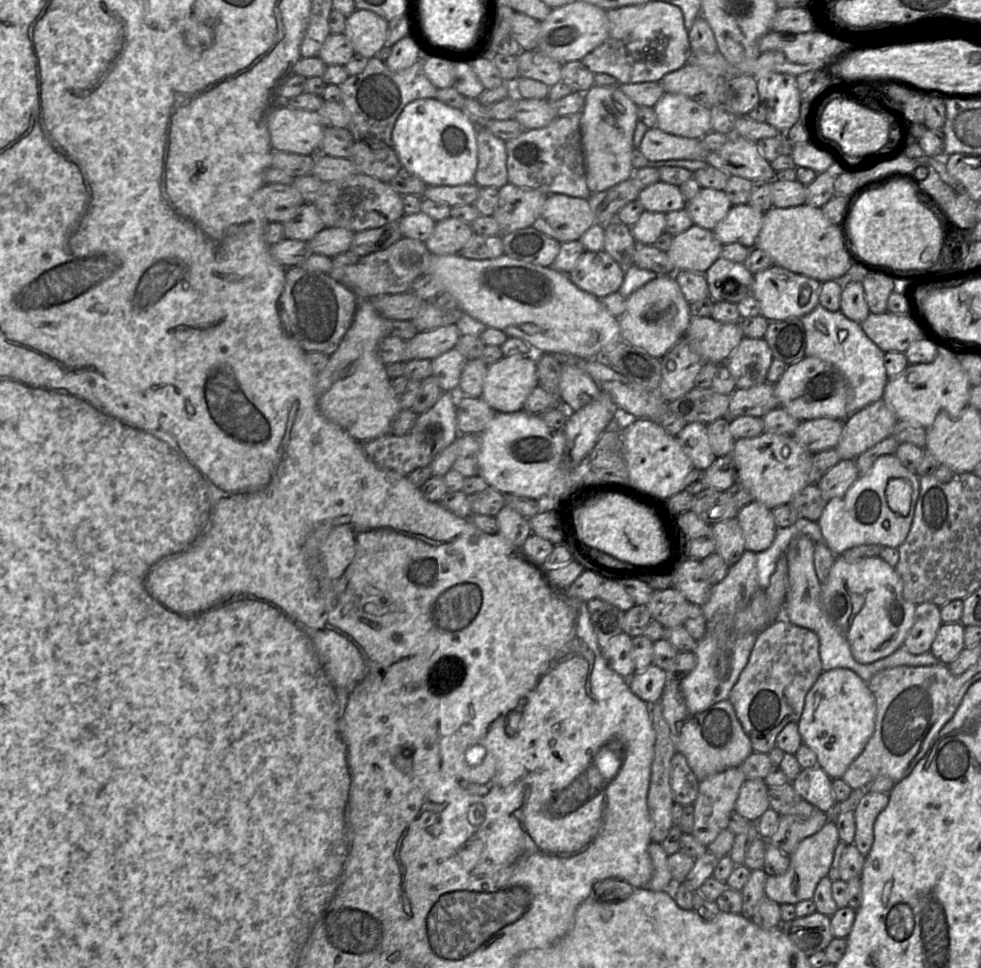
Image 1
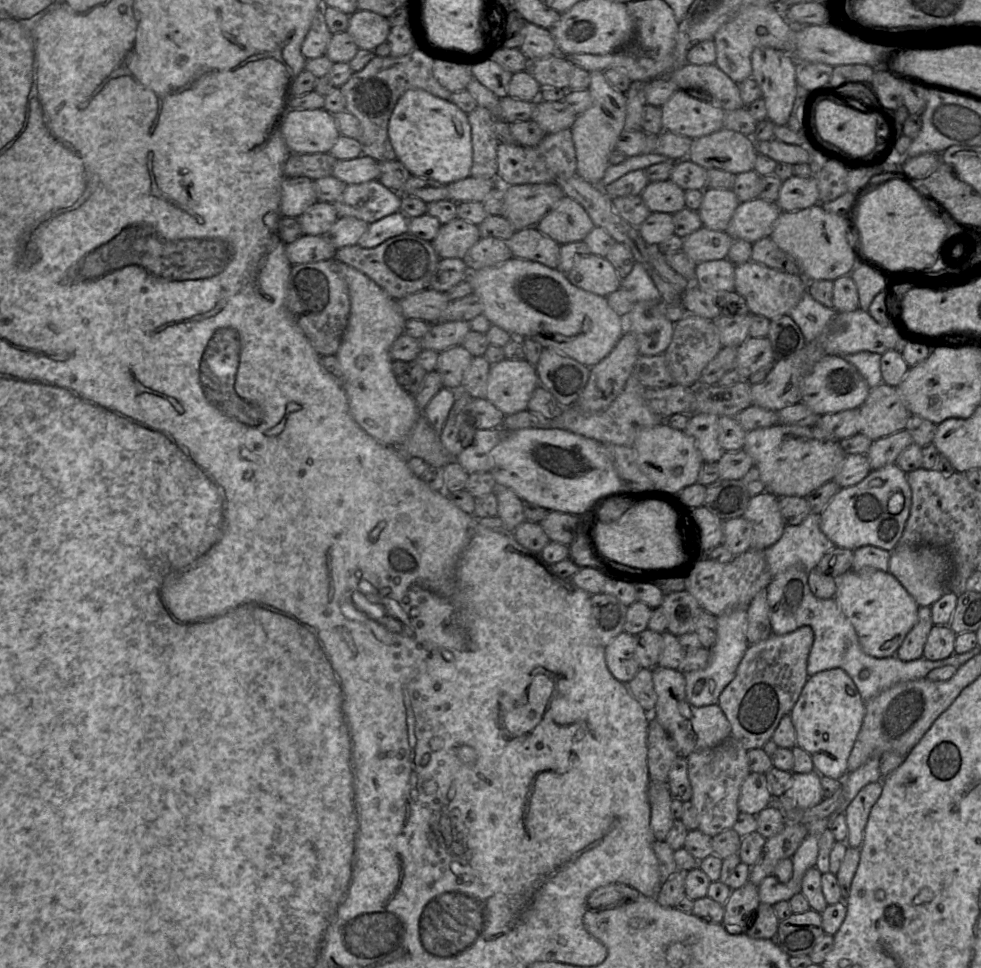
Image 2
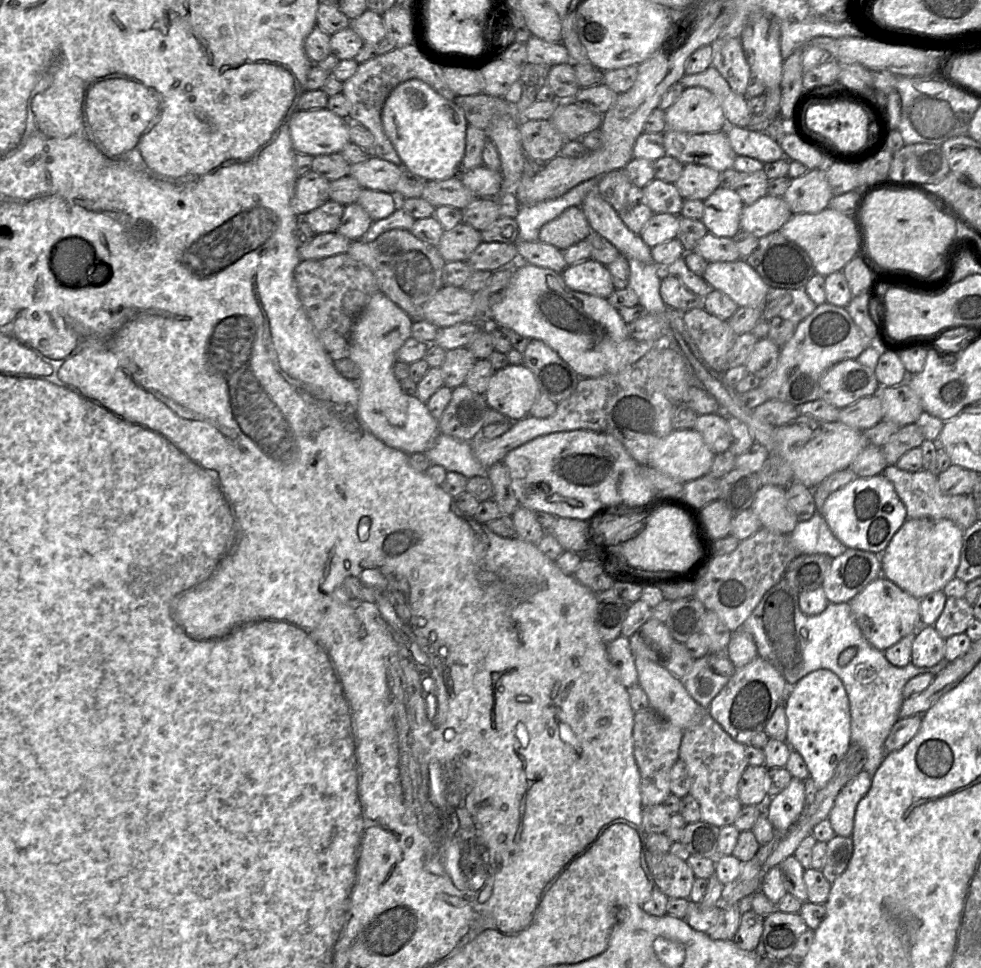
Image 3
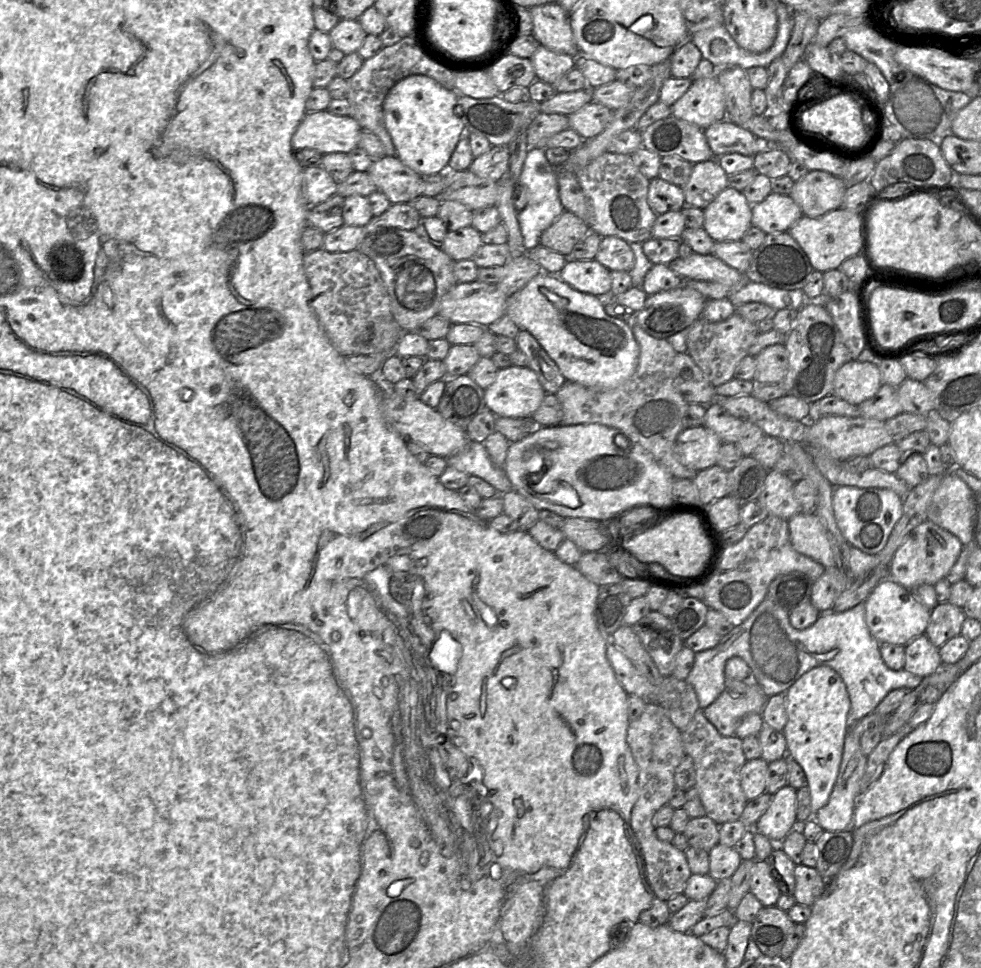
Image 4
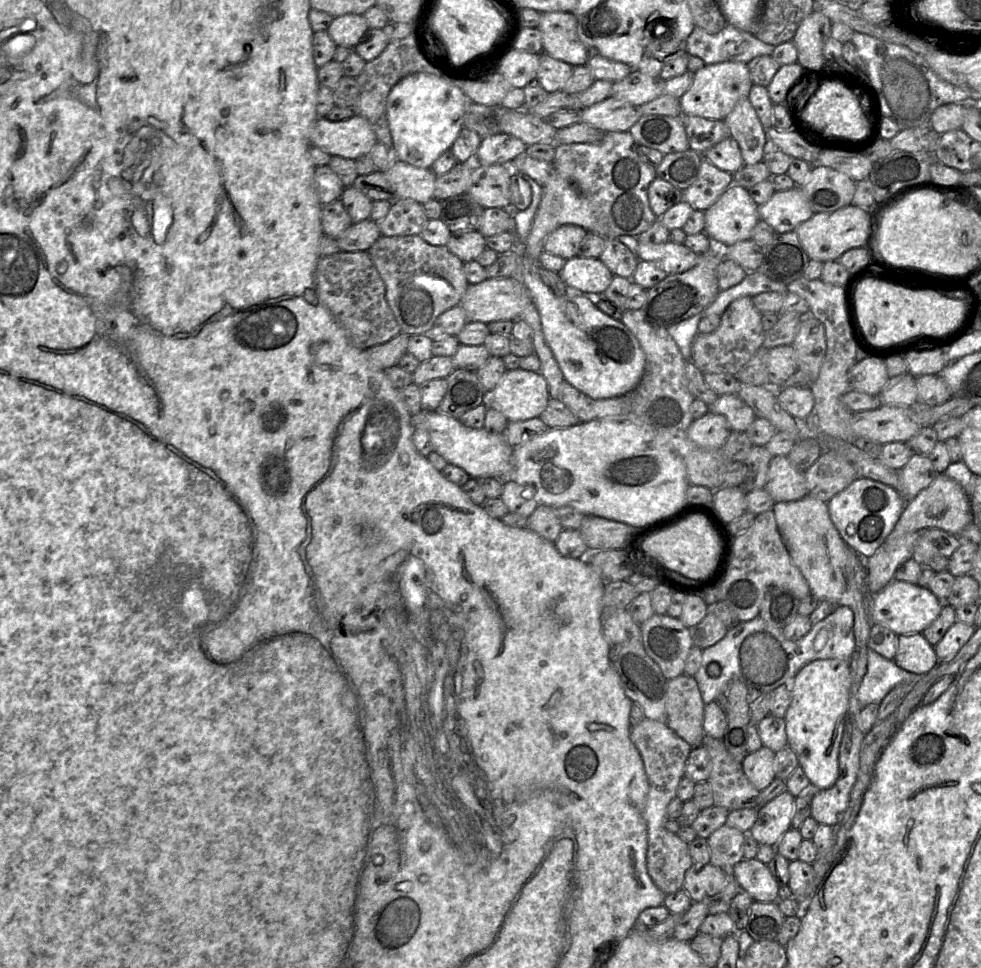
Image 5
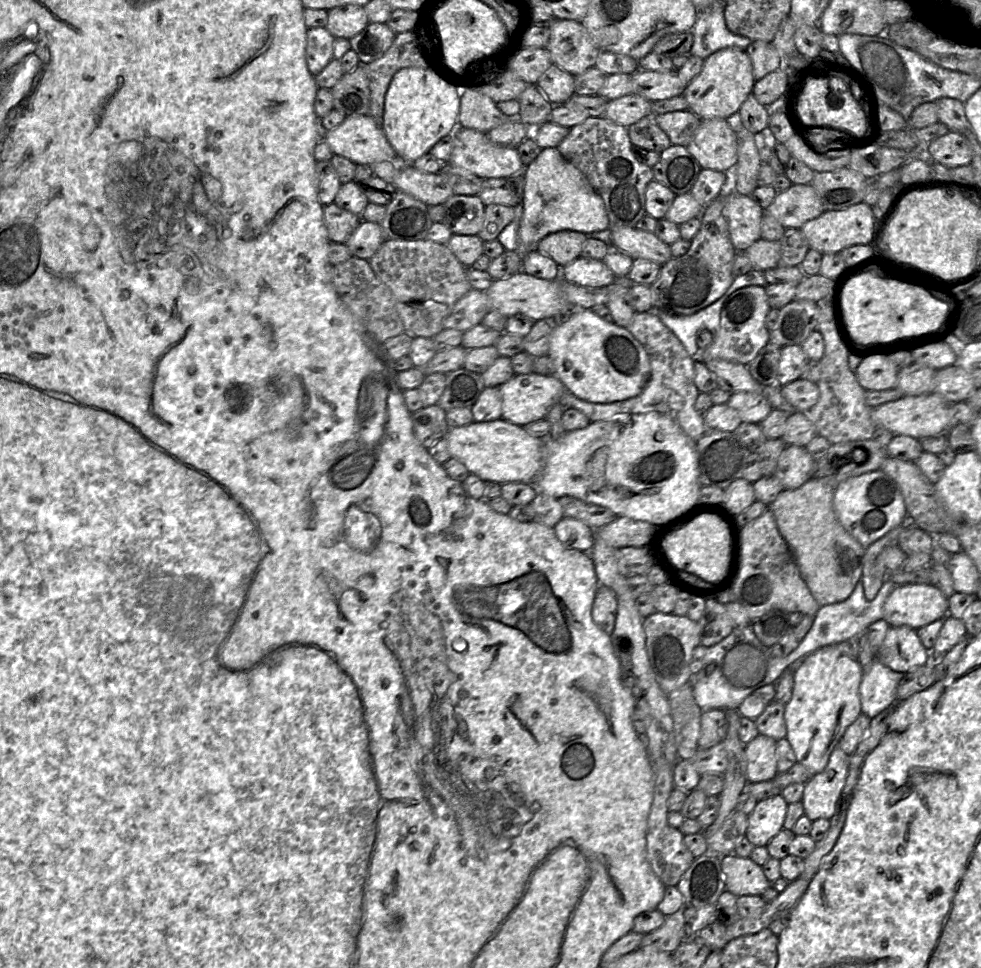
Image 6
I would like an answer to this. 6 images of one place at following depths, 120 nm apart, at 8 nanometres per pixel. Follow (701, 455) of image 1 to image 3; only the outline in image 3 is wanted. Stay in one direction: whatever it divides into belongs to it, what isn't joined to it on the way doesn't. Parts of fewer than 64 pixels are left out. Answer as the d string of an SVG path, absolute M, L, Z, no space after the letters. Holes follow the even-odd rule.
M725 414L698 415L694 429L714 454L727 451L731 444L731 432Z

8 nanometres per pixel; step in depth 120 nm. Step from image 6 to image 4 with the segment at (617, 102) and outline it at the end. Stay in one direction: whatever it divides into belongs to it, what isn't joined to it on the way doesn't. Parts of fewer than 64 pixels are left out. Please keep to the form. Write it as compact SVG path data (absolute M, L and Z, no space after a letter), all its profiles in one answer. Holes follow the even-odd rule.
M590 102L568 116L569 125L584 140L588 140L604 130L612 119L612 114L613 110L596 102Z

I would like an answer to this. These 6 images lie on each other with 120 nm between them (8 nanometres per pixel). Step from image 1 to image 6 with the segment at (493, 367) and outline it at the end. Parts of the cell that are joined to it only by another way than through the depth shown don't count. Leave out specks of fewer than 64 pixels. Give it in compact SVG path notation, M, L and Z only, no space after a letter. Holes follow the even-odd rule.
M515 374L500 387L503 419L525 426L546 418L550 408L563 402L566 388L555 375Z

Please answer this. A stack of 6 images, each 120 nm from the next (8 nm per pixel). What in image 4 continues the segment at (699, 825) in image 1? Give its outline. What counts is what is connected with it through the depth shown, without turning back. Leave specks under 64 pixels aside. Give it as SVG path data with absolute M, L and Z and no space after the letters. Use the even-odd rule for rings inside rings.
M699 709L690 724L682 732L682 743L685 754L694 762L696 787L700 793L706 816L718 825L740 818L748 802L741 786L741 770L746 763L742 740L735 736L721 735L715 726Z

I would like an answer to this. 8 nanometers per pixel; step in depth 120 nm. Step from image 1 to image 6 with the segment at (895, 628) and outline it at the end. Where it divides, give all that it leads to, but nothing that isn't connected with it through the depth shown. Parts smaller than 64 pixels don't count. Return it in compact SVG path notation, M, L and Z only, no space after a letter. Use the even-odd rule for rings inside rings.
M906 583L897 585L883 606L883 619L890 626L921 628L948 615L948 598L933 584Z

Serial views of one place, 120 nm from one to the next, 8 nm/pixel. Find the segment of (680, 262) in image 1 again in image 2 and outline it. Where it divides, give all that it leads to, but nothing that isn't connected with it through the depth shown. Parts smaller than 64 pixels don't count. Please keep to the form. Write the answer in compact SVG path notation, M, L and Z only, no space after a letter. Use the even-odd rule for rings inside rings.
M706 227L683 238L682 251L695 263L727 258L733 238L726 231L713 231Z

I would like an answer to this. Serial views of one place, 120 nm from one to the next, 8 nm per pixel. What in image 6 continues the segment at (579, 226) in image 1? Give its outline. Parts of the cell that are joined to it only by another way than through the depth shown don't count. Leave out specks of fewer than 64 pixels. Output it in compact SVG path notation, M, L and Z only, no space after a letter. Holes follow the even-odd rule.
M561 230L541 239L536 250L549 256L561 268L582 256L587 235L573 230Z

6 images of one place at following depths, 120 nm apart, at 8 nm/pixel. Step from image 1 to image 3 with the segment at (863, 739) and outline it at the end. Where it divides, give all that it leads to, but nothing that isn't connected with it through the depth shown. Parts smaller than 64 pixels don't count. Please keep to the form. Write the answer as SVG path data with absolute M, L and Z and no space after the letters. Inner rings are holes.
M829 669L810 672L790 688L785 699L786 742L804 759L817 790L830 782L851 745L850 704L839 677Z

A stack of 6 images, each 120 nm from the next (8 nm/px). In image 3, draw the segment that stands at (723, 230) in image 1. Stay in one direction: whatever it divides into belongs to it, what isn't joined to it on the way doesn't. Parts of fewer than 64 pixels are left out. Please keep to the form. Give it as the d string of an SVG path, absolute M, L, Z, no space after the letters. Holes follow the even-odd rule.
M766 194L754 203L744 205L740 228L761 238L779 231L792 215L783 197Z

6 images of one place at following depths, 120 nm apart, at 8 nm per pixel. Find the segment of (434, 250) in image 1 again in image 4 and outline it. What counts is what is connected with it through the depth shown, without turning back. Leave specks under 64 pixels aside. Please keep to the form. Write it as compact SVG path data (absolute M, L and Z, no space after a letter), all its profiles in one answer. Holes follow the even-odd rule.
M467 226L448 231L442 249L454 262L457 262L472 259L482 245L481 233L473 226Z

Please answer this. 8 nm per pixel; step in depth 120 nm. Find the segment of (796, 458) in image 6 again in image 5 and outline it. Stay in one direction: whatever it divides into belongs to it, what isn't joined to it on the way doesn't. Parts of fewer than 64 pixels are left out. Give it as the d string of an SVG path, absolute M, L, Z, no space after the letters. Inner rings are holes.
M787 456L773 457L764 489L775 502L796 501L808 495L805 472L794 468Z

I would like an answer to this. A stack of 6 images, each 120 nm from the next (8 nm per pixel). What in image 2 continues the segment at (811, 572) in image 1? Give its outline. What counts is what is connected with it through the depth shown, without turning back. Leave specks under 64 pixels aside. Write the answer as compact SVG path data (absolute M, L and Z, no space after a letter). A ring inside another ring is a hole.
M789 567L773 577L766 590L772 634L788 634L802 626L810 626L813 629L814 642L807 661L809 677L824 670L841 668L851 677L866 703L898 683L925 678L931 670L945 666L945 659L930 661L921 657L902 661L896 656L876 658L866 654L861 648L855 628L842 612L836 599L817 598L810 590L808 574L809 571L803 568Z

